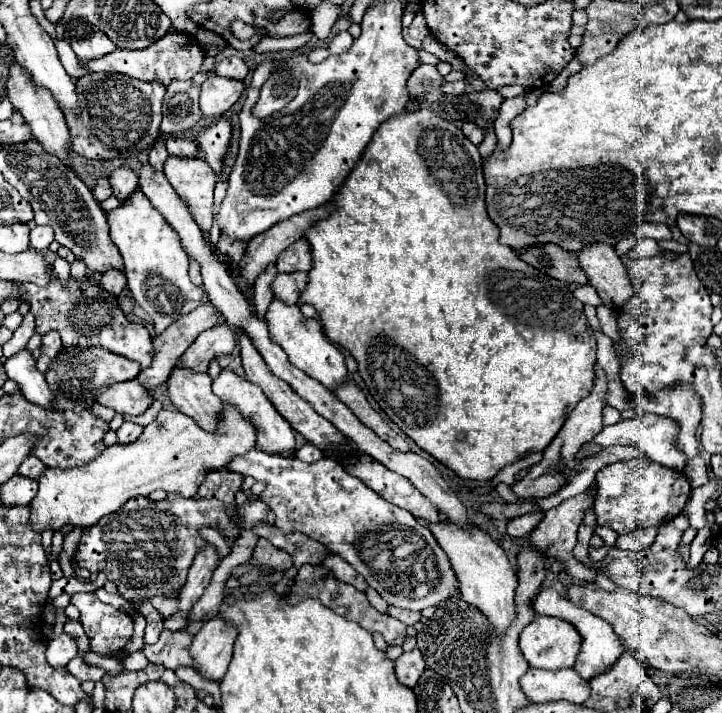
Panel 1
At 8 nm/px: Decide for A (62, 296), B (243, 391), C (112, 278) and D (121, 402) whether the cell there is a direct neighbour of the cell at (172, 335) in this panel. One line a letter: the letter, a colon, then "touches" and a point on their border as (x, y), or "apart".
A: touches (151, 356)
B: apart
C: apart
D: touches (142, 385)

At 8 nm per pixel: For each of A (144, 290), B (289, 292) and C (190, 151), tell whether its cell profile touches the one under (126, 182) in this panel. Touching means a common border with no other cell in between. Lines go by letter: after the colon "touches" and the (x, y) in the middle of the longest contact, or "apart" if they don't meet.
A: touches (128, 197)
B: apart
C: apart

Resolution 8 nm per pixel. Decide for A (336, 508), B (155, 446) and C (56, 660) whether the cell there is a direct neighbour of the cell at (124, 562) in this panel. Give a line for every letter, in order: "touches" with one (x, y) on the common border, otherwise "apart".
A: touches (235, 472)
B: touches (199, 486)
C: apart

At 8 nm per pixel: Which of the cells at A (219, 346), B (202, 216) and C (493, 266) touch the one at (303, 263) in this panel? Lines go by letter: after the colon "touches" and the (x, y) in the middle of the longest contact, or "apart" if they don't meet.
A: apart
B: apart
C: touches (309, 253)

